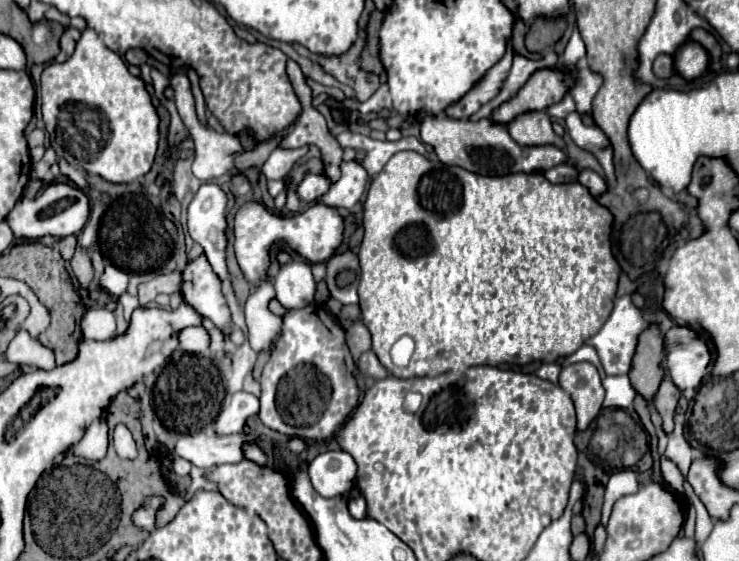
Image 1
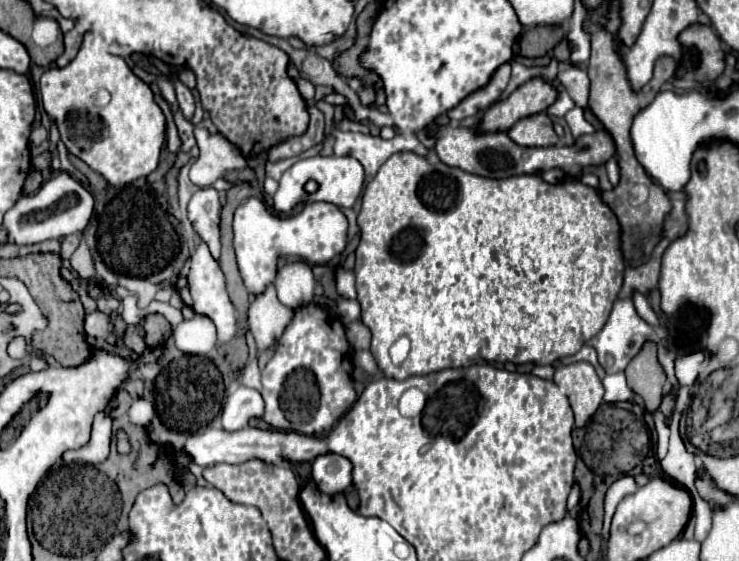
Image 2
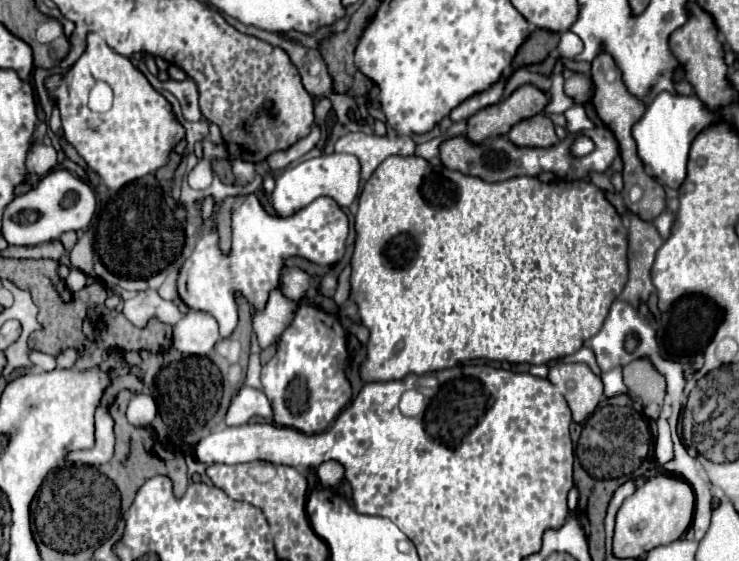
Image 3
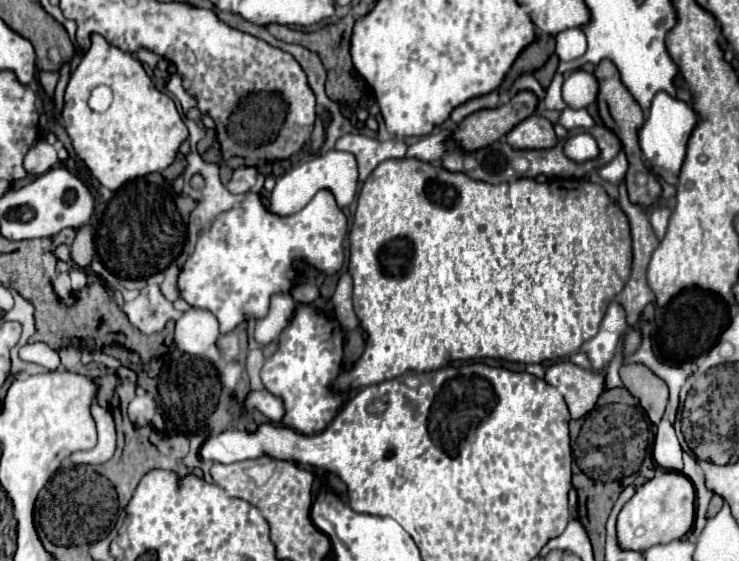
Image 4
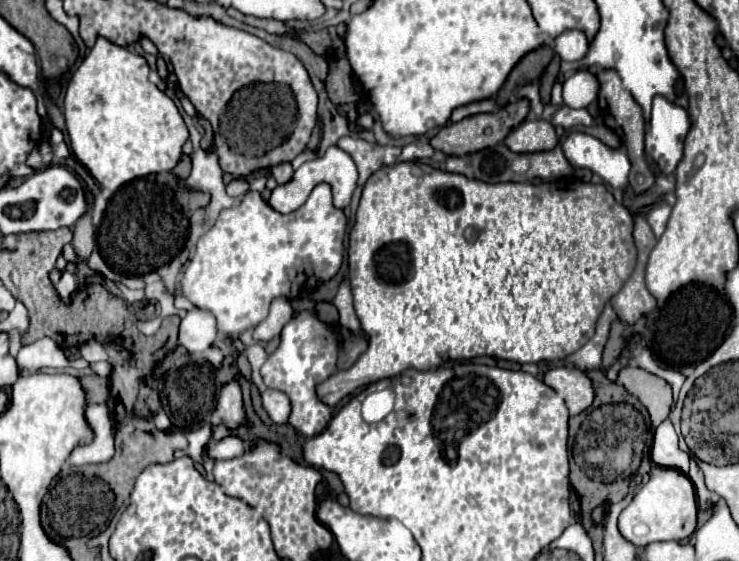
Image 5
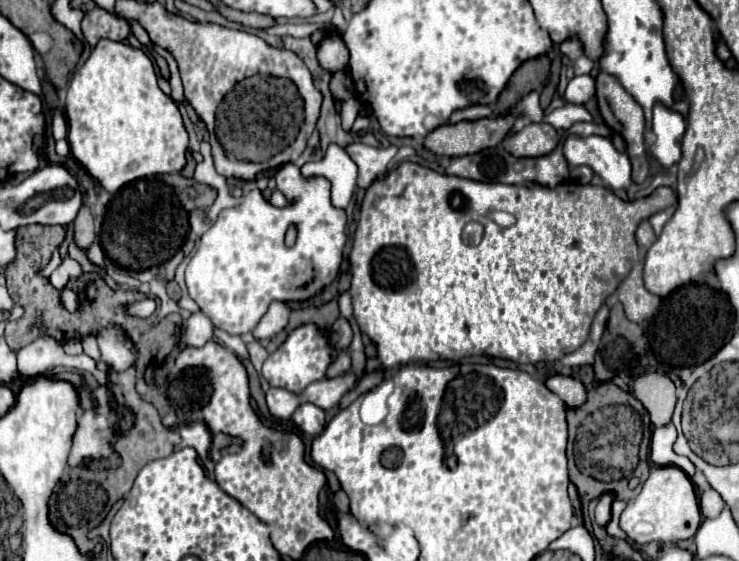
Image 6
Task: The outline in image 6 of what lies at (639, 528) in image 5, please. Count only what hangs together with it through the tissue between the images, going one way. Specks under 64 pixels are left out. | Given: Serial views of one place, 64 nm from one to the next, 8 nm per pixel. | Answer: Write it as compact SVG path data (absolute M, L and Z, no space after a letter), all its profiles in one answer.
M652 466L648 480L640 494L628 502L620 516L620 528L636 544L656 542L680 542L692 538L700 524L700 506L694 484L676 466Z

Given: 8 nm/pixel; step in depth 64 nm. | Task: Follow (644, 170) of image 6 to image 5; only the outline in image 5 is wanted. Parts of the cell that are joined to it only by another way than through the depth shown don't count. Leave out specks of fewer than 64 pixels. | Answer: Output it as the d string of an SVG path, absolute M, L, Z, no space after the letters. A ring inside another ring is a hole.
M600 70L596 74L598 82L600 82L600 92L598 92L598 104L600 104L600 112L602 118L606 122L606 126L610 130L614 130L618 134L618 138L622 140L622 146L626 148L626 154L632 162L632 170L630 170L630 190L634 194L644 194L654 186L654 174L650 172L646 158L644 158L644 116L642 116L642 108L636 104L636 100L632 98L632 94L622 86L620 76L616 70ZM638 176L644 176L644 182L638 182Z

